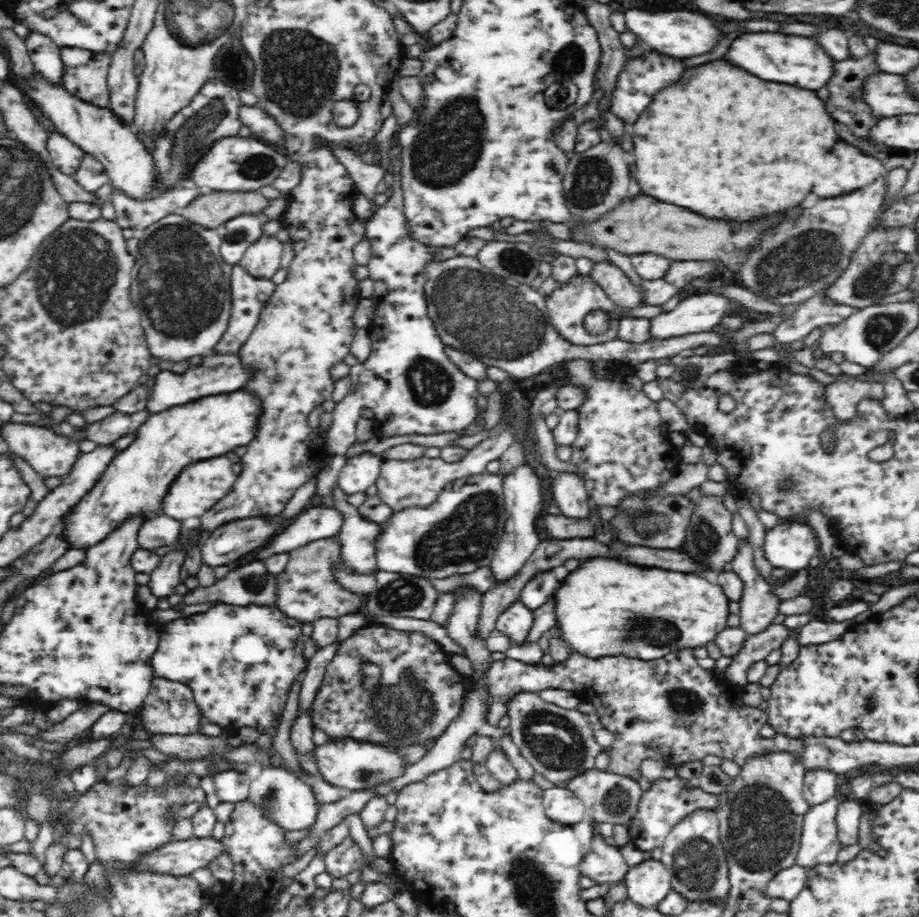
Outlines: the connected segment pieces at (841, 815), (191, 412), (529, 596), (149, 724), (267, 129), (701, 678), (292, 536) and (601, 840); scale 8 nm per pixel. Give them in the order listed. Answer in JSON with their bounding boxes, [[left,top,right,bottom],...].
[[835,798,862,846],[56,388,259,550],[519,566,565,608],[138,677,209,734],[238,104,282,144],[458,648,801,778],[256,507,341,560],[581,817,629,882]]

